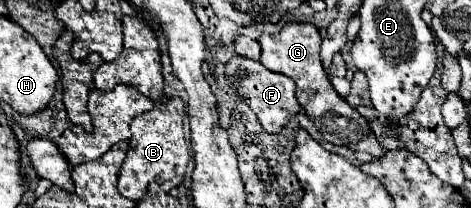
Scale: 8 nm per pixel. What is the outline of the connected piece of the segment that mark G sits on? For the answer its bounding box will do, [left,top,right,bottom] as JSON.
[260,23,386,157]

